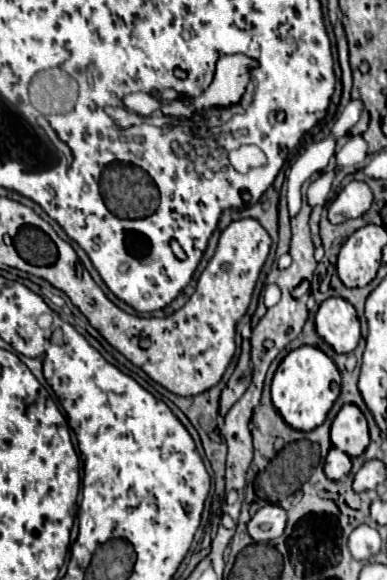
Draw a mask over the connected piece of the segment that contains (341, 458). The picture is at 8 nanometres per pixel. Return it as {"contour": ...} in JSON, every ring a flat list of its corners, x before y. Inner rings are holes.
{"contour":[[333,446,327,454,327,460,325,460,325,474,331,480,339,480,345,474,349,474,349,470,351,470,351,458,343,450]]}

